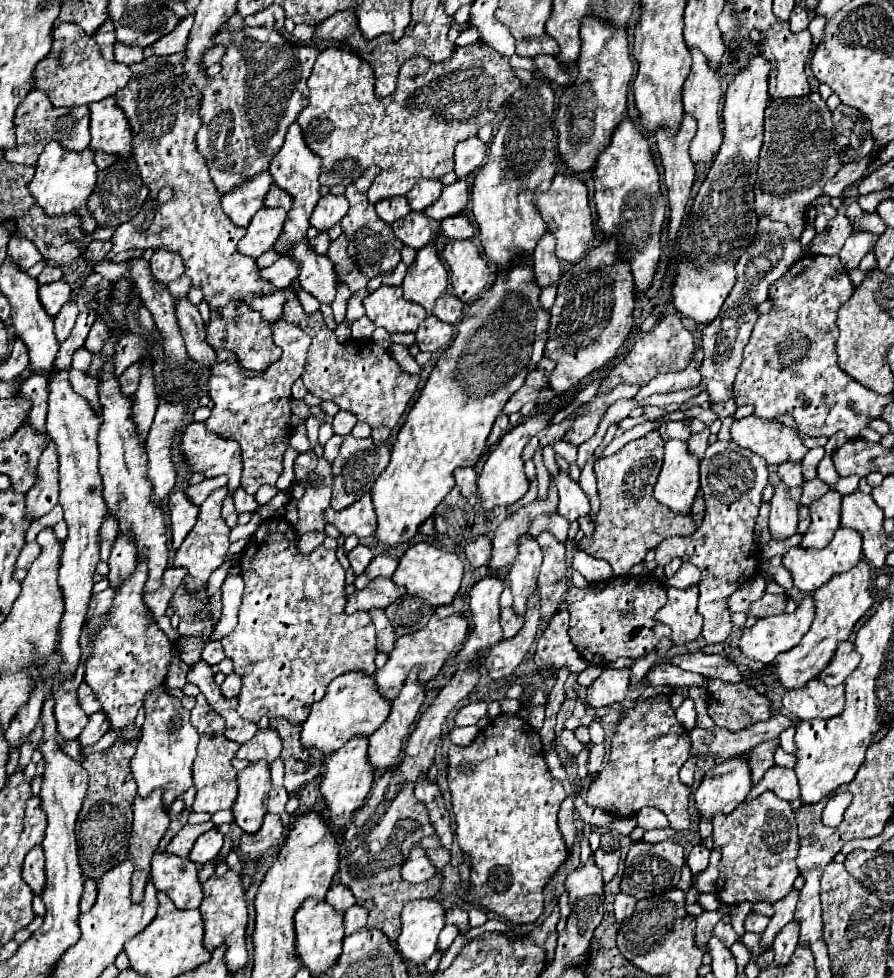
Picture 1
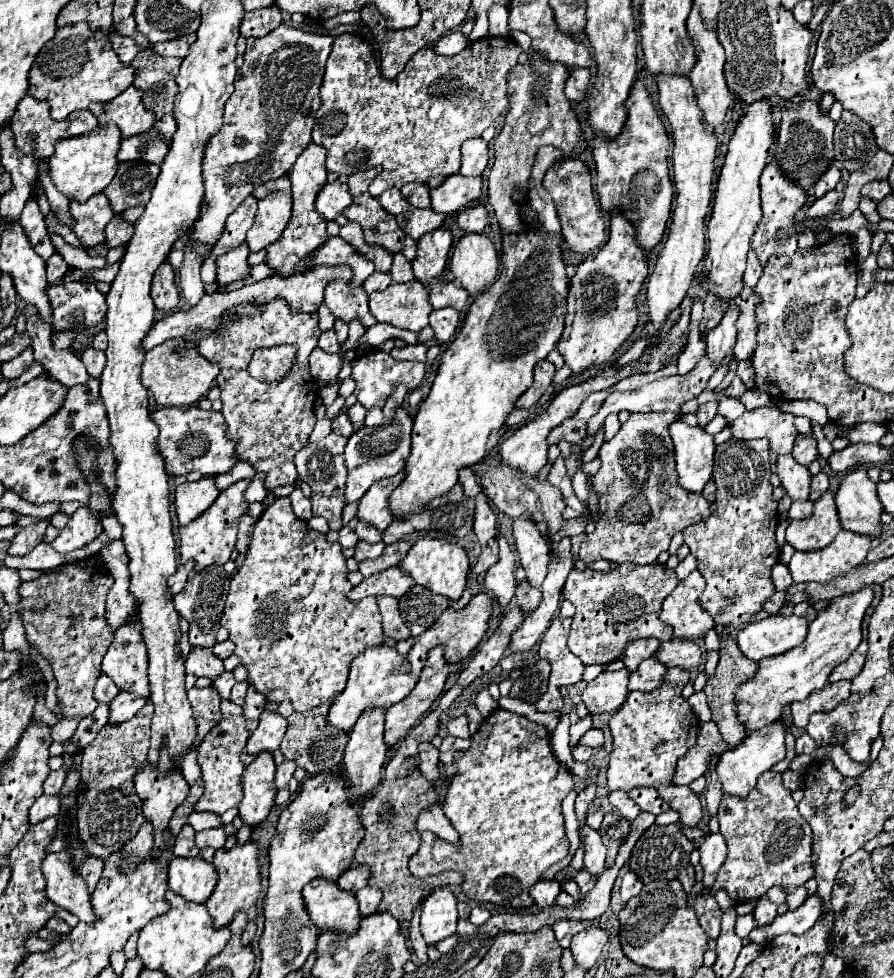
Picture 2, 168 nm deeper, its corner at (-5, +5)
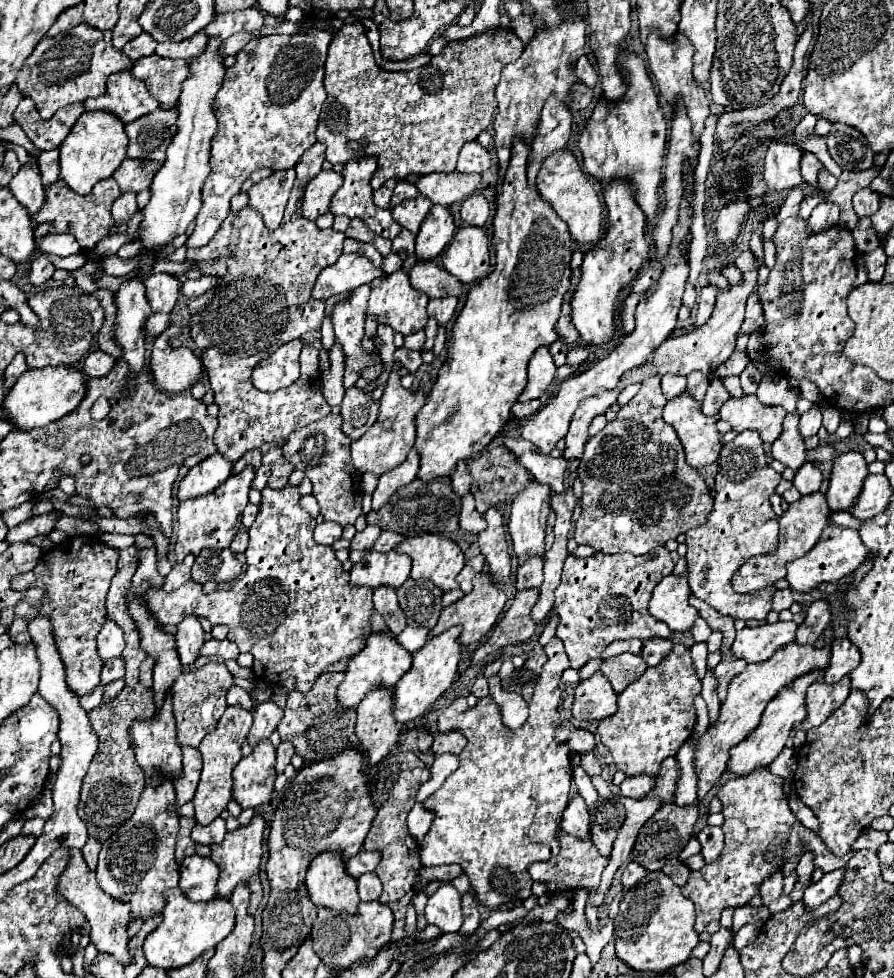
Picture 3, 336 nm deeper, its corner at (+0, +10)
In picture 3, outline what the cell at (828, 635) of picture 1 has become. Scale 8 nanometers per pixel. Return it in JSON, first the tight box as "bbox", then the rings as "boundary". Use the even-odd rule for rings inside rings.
{"bbox":[696,625,834,799],"boundary":[[[828,625],[822,633],[824,637],[824,647],[818,649],[816,645],[800,645],[800,643],[790,643],[786,647],[780,647],[766,663],[750,663],[738,677],[734,677],[728,685],[728,695],[726,701],[720,707],[718,721],[712,729],[708,729],[696,749],[696,775],[698,775],[698,797],[702,799],[710,787],[716,783],[716,779],[726,771],[726,761],[728,761],[728,751],[744,741],[760,723],[760,715],[764,713],[766,705],[782,691],[782,687],[790,687],[794,679],[810,673],[810,671],[824,671],[830,663],[830,647],[834,641],[834,627]]]}

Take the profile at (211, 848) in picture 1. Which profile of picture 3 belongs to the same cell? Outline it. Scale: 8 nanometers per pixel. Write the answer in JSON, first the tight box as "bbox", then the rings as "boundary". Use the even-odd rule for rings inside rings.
{"bbox":[192,817,226,845],"boundary":[[[216,817],[210,825],[194,825],[192,829],[192,839],[194,843],[200,843],[200,845],[214,845],[214,843],[222,843],[226,835],[226,825],[224,825],[224,819],[222,817]]]}

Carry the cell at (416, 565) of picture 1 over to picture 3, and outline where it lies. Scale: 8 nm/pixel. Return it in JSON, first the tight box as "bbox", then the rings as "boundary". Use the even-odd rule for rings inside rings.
{"bbox":[394,533,466,591],"boundary":[[[434,533],[406,537],[398,547],[394,547],[394,551],[412,557],[414,579],[428,579],[442,591],[452,591],[458,587],[456,575],[466,565],[466,557],[452,539]]]}

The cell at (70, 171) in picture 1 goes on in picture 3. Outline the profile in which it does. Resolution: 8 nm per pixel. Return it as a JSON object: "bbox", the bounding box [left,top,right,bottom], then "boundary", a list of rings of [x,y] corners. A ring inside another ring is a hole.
{"bbox":[58,111,128,195],"boundary":[[[86,111],[58,147],[60,179],[78,195],[88,195],[98,181],[112,177],[118,165],[126,159],[126,145],[128,137],[124,133],[124,123],[116,115],[106,111]]]}

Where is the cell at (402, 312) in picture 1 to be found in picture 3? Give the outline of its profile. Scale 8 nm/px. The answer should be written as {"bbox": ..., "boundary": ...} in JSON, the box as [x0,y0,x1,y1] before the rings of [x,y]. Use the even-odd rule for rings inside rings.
{"bbox":[368,271,428,335],"boundary":[[[396,271],[388,277],[374,279],[370,283],[370,287],[372,287],[372,293],[370,293],[370,301],[368,301],[368,313],[378,323],[390,325],[394,331],[398,331],[402,335],[410,335],[414,331],[420,331],[426,325],[426,321],[428,321],[428,315],[426,315],[428,297],[410,285],[408,275],[404,271]]]}

